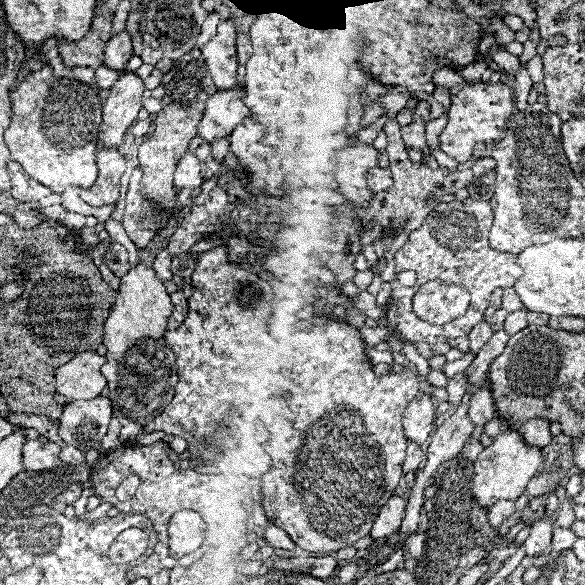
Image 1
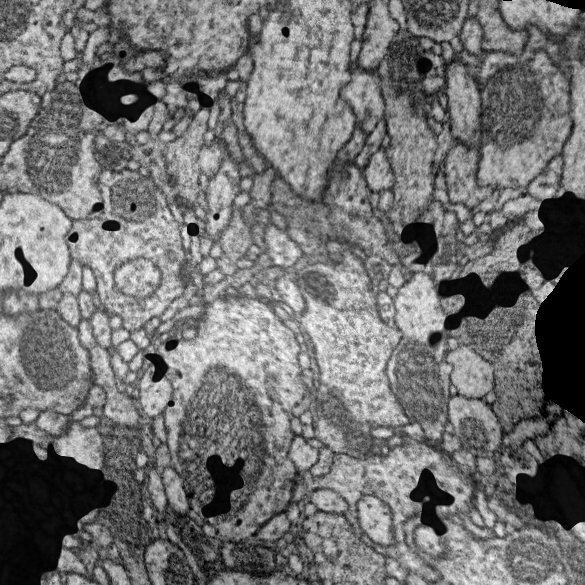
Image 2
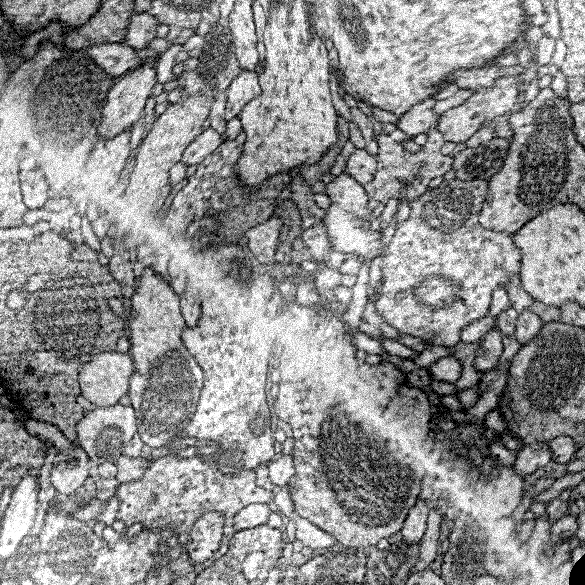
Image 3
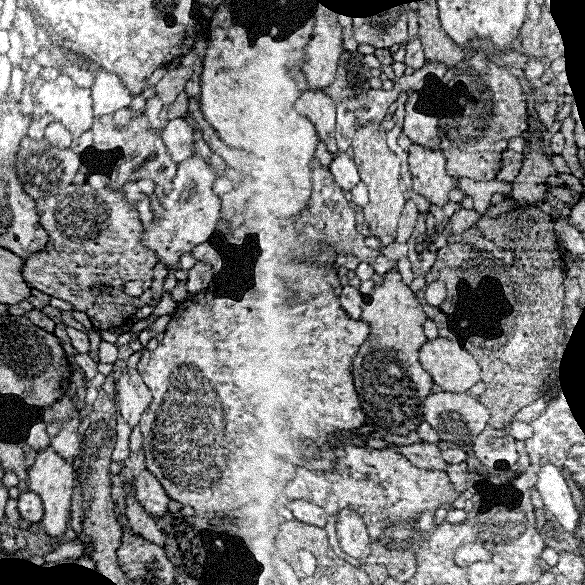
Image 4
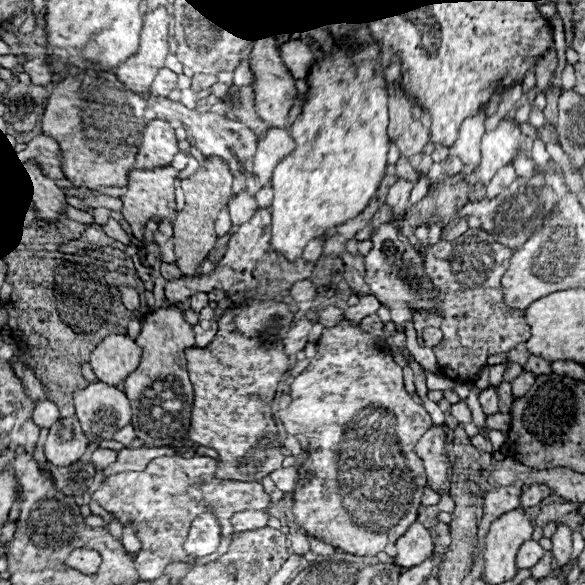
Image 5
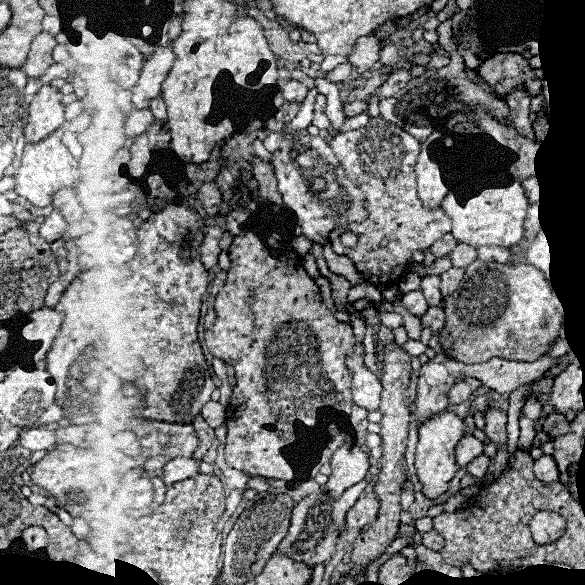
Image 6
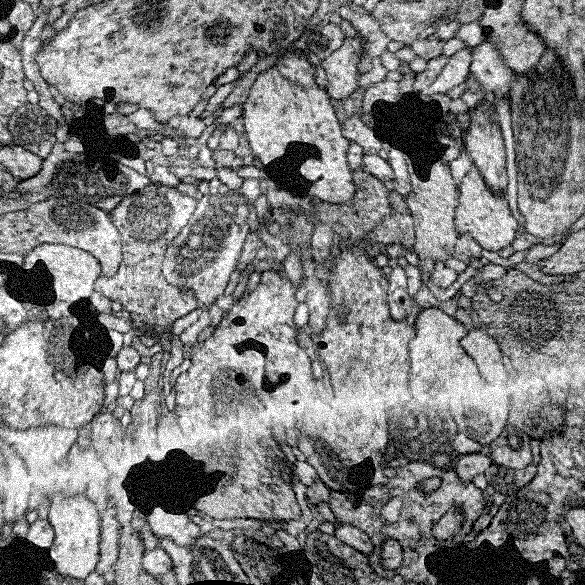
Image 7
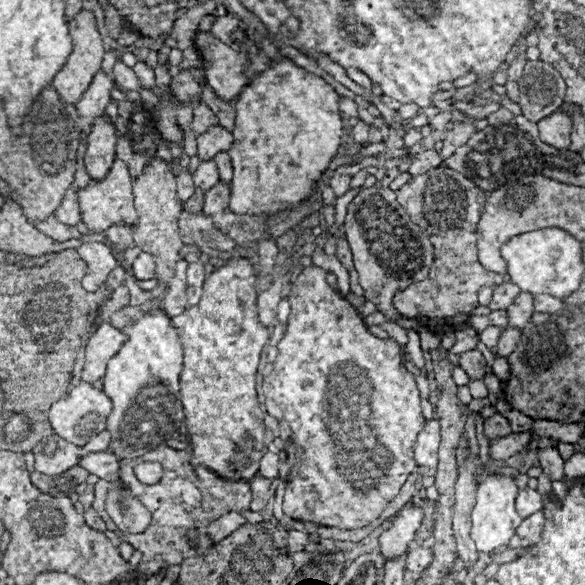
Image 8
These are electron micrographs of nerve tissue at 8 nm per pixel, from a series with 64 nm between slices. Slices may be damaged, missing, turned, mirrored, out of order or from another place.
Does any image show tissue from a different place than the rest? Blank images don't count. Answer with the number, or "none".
none

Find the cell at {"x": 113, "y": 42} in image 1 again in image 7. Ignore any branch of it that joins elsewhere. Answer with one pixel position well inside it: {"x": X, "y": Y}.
{"x": 486, "y": 67}

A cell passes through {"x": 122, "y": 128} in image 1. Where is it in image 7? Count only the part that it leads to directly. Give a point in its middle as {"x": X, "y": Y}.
{"x": 484, "y": 146}

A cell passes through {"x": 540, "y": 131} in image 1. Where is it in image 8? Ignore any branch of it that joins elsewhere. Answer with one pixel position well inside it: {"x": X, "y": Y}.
{"x": 529, "y": 203}

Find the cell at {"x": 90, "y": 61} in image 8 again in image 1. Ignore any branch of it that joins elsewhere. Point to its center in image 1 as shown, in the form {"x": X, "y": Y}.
{"x": 88, "y": 53}

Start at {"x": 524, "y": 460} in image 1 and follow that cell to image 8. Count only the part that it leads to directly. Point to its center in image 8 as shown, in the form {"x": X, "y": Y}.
{"x": 494, "y": 519}

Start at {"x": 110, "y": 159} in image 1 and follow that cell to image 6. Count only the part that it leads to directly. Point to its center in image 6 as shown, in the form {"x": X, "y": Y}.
{"x": 48, "y": 167}

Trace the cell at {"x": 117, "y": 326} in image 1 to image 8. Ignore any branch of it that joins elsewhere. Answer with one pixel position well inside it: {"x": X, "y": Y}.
{"x": 143, "y": 378}

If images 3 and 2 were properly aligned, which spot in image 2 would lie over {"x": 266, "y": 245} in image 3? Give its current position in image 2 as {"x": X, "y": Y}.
{"x": 283, "y": 257}

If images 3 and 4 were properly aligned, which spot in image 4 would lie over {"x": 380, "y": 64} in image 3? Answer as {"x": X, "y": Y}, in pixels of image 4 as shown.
{"x": 143, "y": 21}

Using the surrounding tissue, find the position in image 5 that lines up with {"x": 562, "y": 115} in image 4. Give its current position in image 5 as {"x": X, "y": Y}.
{"x": 9, "y": 116}

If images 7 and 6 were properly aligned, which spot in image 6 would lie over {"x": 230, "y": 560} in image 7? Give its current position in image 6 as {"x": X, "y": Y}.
{"x": 296, "y": 522}

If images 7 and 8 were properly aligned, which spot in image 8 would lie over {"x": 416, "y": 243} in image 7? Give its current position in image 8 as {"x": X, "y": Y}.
{"x": 175, "y": 238}

